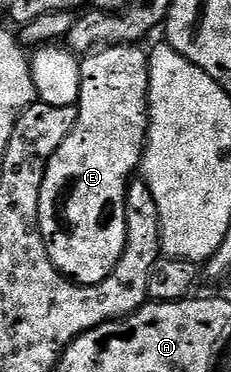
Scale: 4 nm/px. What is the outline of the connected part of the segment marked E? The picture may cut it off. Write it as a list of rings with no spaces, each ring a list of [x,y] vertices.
[[[121,44],[115,48],[106,48],[103,52],[87,55],[81,61],[82,85],[78,95],[78,121],[68,134],[68,138],[58,148],[58,152],[48,162],[44,182],[40,190],[40,206],[38,207],[38,228],[46,243],[46,255],[58,268],[62,275],[73,280],[75,284],[89,286],[104,282],[116,270],[123,254],[126,253],[126,190],[141,169],[142,158],[146,154],[146,132],[150,129],[150,61],[145,47],[133,44]]]

